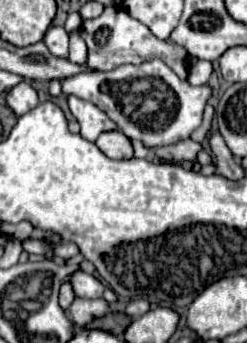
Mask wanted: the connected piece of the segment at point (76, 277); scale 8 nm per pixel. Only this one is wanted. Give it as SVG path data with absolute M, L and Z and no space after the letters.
M82 271L72 273L72 287L74 287L76 297L86 297L86 299L100 299L106 289L100 283L100 279L96 279L94 275L82 273Z

